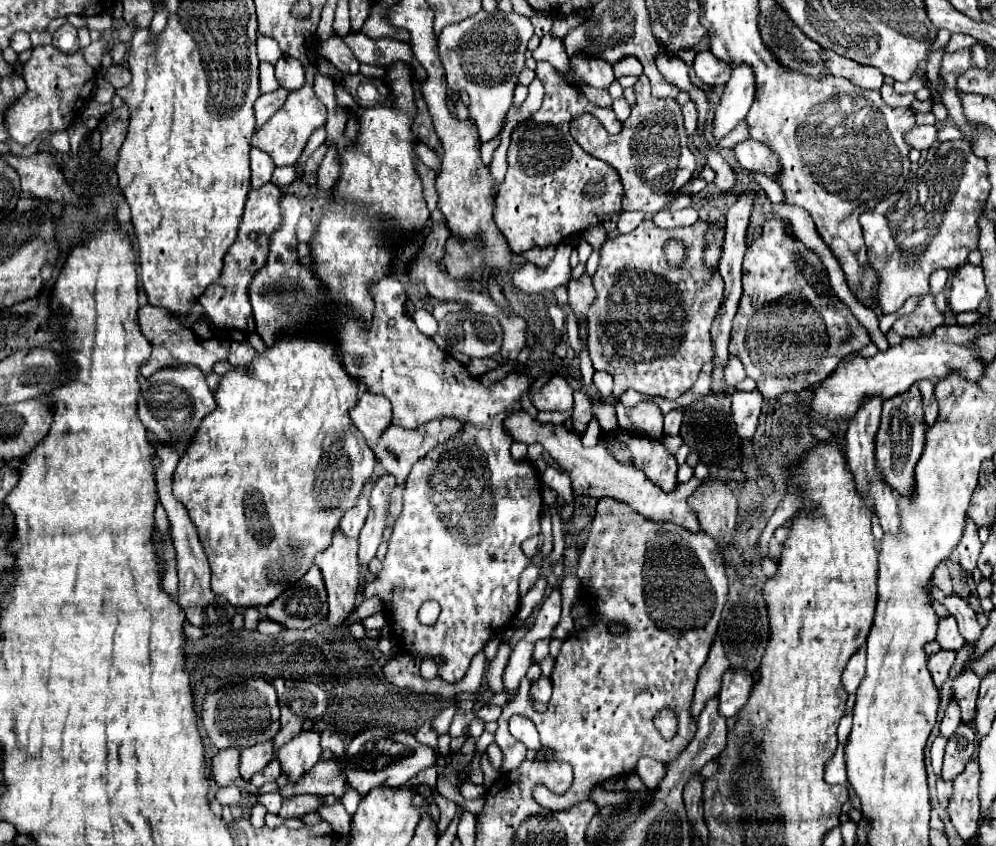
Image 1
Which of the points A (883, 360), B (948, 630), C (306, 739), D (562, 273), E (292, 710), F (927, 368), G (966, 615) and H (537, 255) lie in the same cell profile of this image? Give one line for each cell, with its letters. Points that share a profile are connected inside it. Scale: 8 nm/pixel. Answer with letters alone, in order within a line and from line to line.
A F
B
C
D
E
G
H

